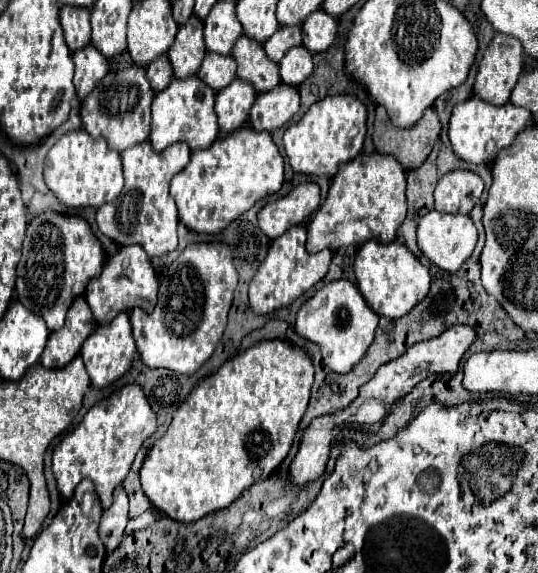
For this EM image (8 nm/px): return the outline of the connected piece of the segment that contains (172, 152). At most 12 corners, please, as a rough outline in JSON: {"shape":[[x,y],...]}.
{"shape":[[191,149],[121,151],[125,187],[99,231],[149,257],[177,249],[169,181]]}

